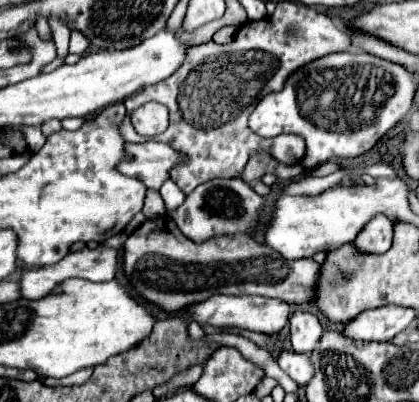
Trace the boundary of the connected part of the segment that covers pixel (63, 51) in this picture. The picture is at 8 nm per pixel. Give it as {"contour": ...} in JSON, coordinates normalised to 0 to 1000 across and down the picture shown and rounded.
{"contour":[[[117,45],[117,65],[126,75],[126,104],[136,114],[136,139],[141,144],[155,144],[165,134],[165,70],[136,50],[136,45]]]}

